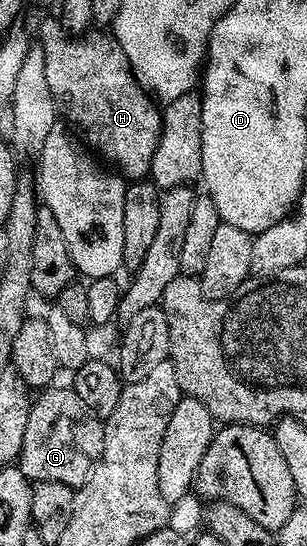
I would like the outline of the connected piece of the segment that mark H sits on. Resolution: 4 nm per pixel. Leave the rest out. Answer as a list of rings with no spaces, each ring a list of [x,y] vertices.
[[[57,18],[43,21],[40,46],[44,53],[44,77],[48,77],[48,89],[61,118],[63,115],[68,122],[75,123],[86,134],[85,142],[107,164],[115,163],[110,165],[127,180],[145,180],[160,141],[162,111],[136,81],[128,57],[124,57],[124,49],[120,49],[113,34],[92,34],[75,37],[62,28]]]

